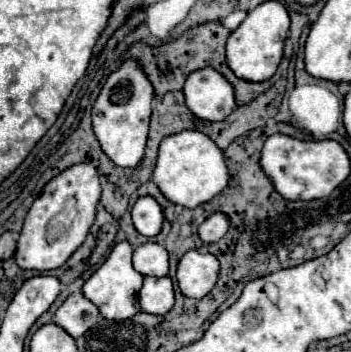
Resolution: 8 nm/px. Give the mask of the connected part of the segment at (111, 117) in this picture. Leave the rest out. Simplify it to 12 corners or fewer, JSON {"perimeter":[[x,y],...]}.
{"perimeter":[[125,60],[93,104],[103,152],[135,168],[145,150],[153,86]]}

